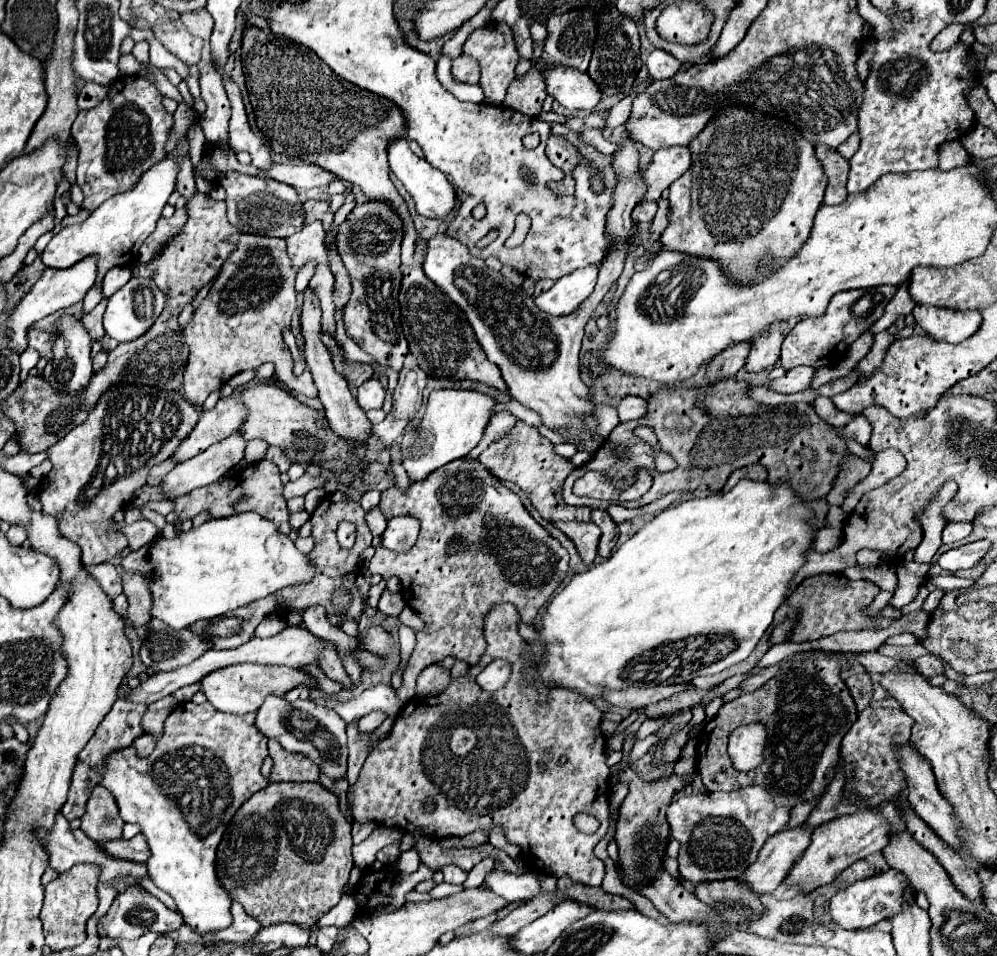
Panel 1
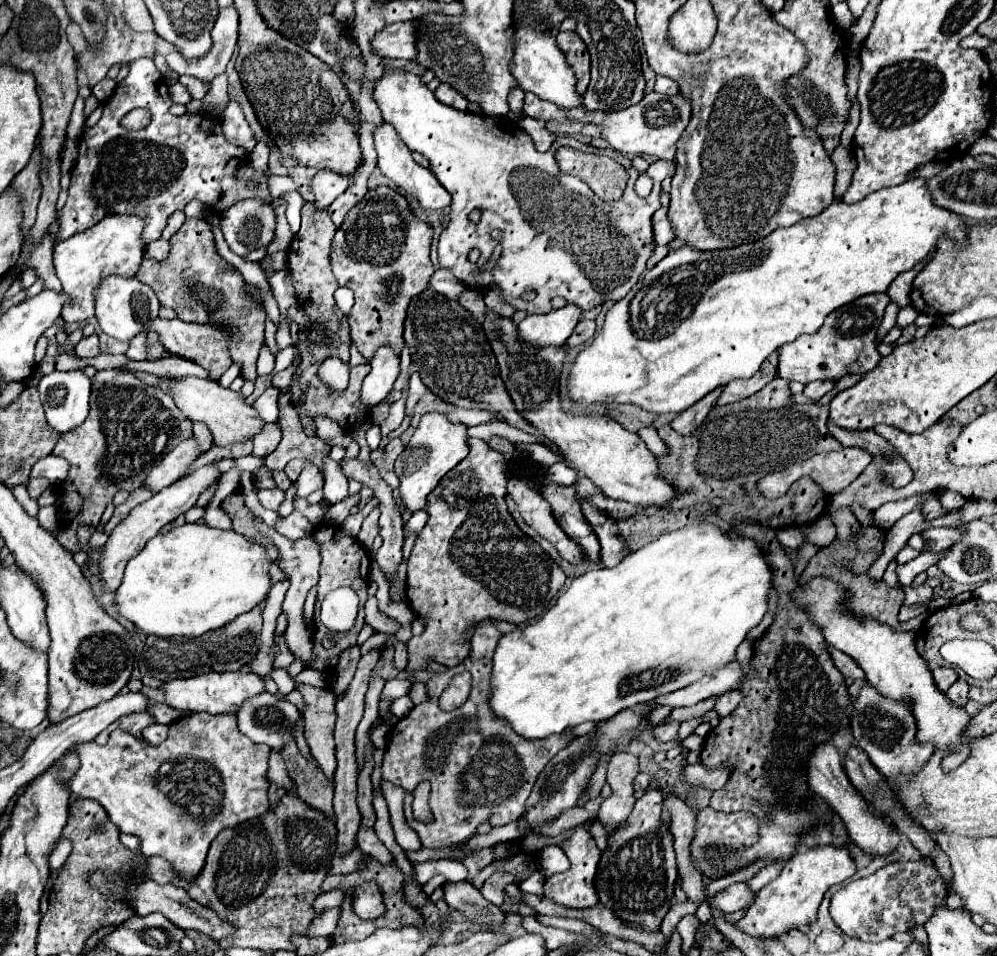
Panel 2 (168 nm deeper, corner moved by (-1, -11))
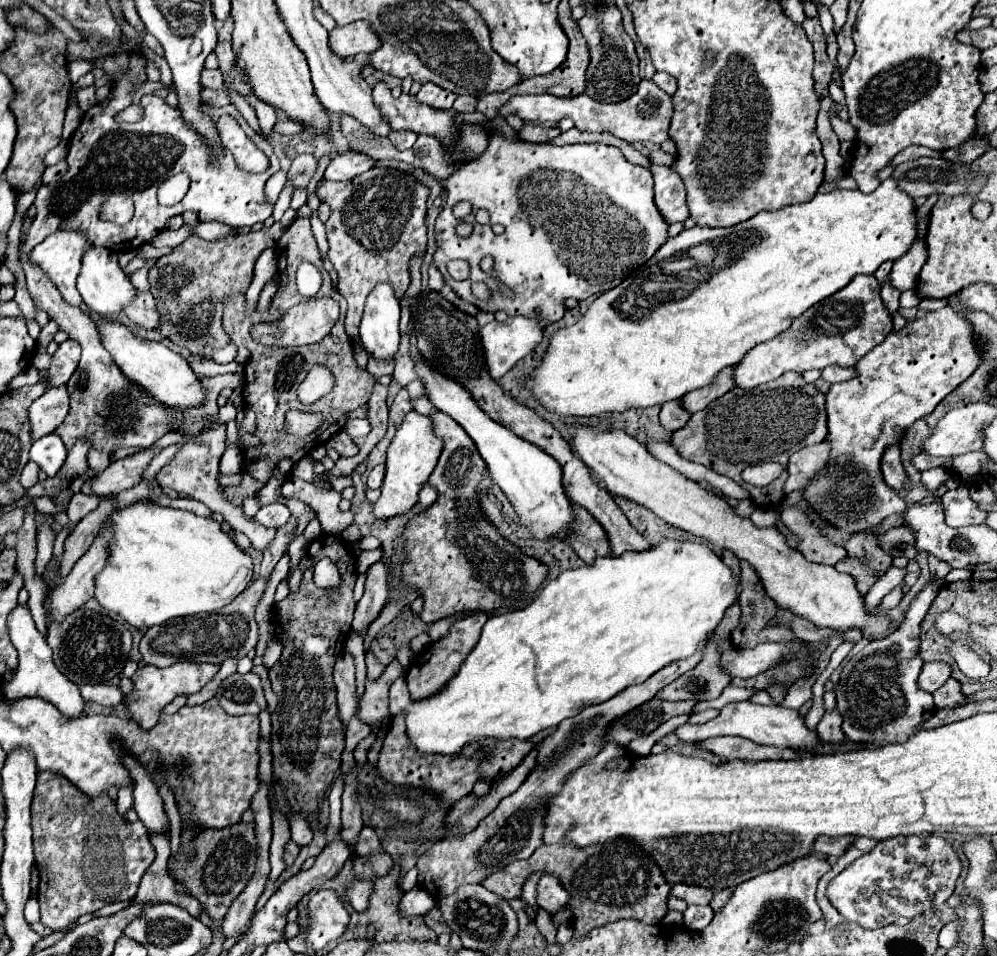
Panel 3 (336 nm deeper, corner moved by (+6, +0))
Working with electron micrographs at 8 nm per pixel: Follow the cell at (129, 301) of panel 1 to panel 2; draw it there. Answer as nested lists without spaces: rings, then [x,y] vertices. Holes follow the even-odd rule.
[[[108,277],[100,289],[96,291],[96,319],[100,329],[118,339],[118,341],[132,341],[138,333],[150,331],[154,319],[158,317],[160,301],[154,295],[154,291],[140,283],[136,277],[124,279],[124,277]]]

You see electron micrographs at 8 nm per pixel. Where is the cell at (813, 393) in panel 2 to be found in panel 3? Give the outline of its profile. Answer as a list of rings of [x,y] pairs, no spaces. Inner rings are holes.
[[[831,364],[831,366],[827,366],[825,370],[823,370],[823,378],[827,380],[827,382],[831,382],[831,384],[835,384],[835,382],[845,382],[845,380],[851,380],[851,378],[855,378],[859,372],[851,366],[851,368],[843,368],[843,366],[837,366],[837,364]]]

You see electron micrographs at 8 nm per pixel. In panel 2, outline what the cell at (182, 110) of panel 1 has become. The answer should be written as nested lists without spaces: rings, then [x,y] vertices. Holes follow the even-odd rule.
[[[186,219],[176,235],[170,239],[170,253],[164,261],[150,257],[142,259],[136,279],[150,285],[164,307],[172,307],[178,319],[188,323],[220,323],[232,327],[230,355],[242,363],[244,380],[255,382],[258,353],[264,345],[266,313],[246,291],[238,269],[228,265],[214,247],[214,235],[204,219]]]

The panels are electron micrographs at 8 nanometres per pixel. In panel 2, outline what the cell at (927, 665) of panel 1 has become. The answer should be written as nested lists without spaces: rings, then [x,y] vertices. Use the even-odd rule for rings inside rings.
[[[936,667],[936,669],[932,671],[932,677],[934,677],[936,687],[938,687],[940,691],[946,691],[946,689],[958,679],[958,675],[956,675],[956,671],[954,671],[952,667]]]

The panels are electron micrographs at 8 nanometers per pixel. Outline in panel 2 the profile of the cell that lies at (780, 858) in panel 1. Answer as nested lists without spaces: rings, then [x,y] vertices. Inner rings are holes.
[[[736,883],[736,885],[730,885],[728,889],[724,889],[722,893],[718,893],[710,901],[710,907],[718,909],[718,911],[724,911],[724,913],[742,911],[742,909],[748,909],[754,903],[756,895],[758,893],[752,891],[746,883]]]

